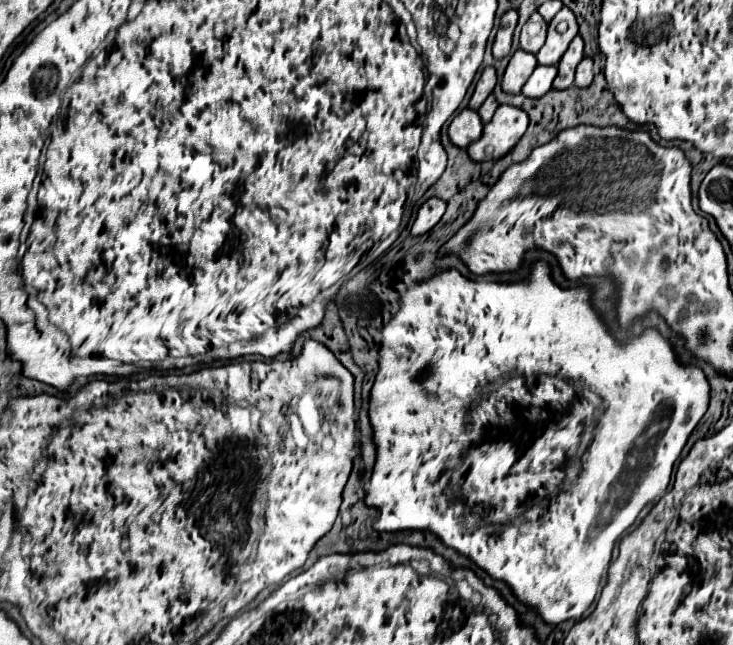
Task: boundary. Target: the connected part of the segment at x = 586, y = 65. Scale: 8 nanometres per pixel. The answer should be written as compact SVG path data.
M585 56L579 66L577 66L577 74L575 74L575 86L585 88L593 82L593 58Z

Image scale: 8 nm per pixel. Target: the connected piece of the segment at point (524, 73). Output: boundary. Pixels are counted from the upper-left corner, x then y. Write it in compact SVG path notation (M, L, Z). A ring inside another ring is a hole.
M517 50L509 64L507 64L507 70L503 74L503 80L501 80L501 86L507 94L519 94L523 84L527 82L527 78L531 76L531 72L535 70L537 66L537 58L535 54L531 52L525 52L525 50Z

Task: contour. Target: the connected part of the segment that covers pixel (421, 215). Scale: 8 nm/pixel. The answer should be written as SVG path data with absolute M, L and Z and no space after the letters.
M429 198L417 212L417 218L413 222L411 234L413 236L421 236L425 232L429 232L445 214L445 202L439 198Z

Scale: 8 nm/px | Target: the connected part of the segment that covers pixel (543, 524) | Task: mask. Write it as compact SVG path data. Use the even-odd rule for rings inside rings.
M535 262L535 264L533 264L533 270L531 270L531 274L529 274L529 278L527 278L527 280L525 280L525 282L519 282L519 284L499 284L499 282L487 282L487 280L471 280L471 278L465 278L465 276L461 276L461 274L459 274L459 272L455 272L455 270L451 270L451 272L443 272L443 274L439 274L439 276L435 276L435 278L431 278L431 280L427 280L427 282L421 282L421 284L417 284L417 286L415 286L415 288L413 288L413 290L409 290L409 292L405 292L405 294L403 294L403 300L401 300L401 310L399 310L399 312L397 312L397 314L395 314L395 316L393 316L393 318L391 318L391 320L389 320L389 322L387 322L387 324L385 324L385 328L383 328L383 346L381 346L381 350L379 350L379 372L377 372L377 378L375 378L375 384L373 384L373 390L371 390L371 410L369 410L369 418L371 418L371 426L373 426L373 430L375 430L375 446L377 446L377 462L375 462L375 468L373 468L373 476L371 476L371 478L370 478L370 481L369 481L369 482L368 482L368 483L367 483L367 484L366 484L366 486L365 486L365 491L366 491L366 497L365 497L365 502L367 502L367 504L369 504L369 506L377 506L377 508L379 508L379 510L381 510L381 514L379 514L379 518L377 518L377 522L375 522L375 524L373 524L373 526L375 526L375 528L377 528L377 530L379 530L379 532L397 532L397 530L429 530L429 532L433 532L433 534L437 534L437 536L439 536L439 538L441 538L441 540L443 540L443 542L445 542L445 544L447 544L447 546L451 546L451 548L455 548L455 550L459 550L459 552L461 552L461 554L465 554L465 556L469 556L469 558L471 558L471 560L473 560L473 562L475 562L475 564L477 564L477 566L479 566L479 568L483 568L483 570L485 570L485 572L487 572L487 574L489 574L489 576L491 576L491 578L497 578L497 580L503 580L503 582L507 582L507 584L509 584L509 586L511 586L511 590L513 590L513 592L515 592L515 596L517 596L517 598L519 598L519 600L521 600L521 602L525 602L525 604L531 604L531 606L533 606L533 608L537 608L537 612L539 612L539 614L541 614L541 616L543 616L543 620L545 620L545 622L549 622L549 624L553 624L553 626L555 626L555 624L559 624L559 622L563 622L563 620L569 620L569 618L575 618L575 620L579 620L579 618L581 618L581 616L583 616L583 612L585 612L585 610L587 610L587 608L589 608L589 606L591 606L591 602L593 602L593 598L595 598L595 594L597 594L597 588L599 588L599 582L601 582L601 576L603 576L603 570L605 570L605 568L607 568L607 566L609 566L609 562L611 562L611 552L613 552L613 546L615 546L615 542L617 542L617 538L619 538L619 536L621 536L621 534L623 534L623 532L625 532L625 530L627 530L627 528L629 528L629 526L631 526L631 524L633 524L633 522L635 522L635 518L637 518L637 516L639 516L639 512L641 512L641 508L643 508L643 506L645 506L645 504L649 504L649 502L651 502L651 500L657 500L657 498L661 498L661 496L663 496L663 494L665 494L665 490L667 490L667 486L669 486L669 480L671 480L671 472L673 472L673 464L675 464L675 460L677 460L677 458L679 458L679 454L681 454L681 450L683 450L683 446L685 446L685 442L687 442L687 438L689 438L689 434L691 434L691 432L693 432L693 428L695 428L695 426L697 426L697 422L699 422L699 420L701 420L701 416L703 416L703 414L705 414L705 410L707 410L707 404L709 404L709 382L707 382L707 378L705 378L705 374L703 374L703 370L701 370L701 368L699 368L699 366L683 366L683 364L679 364L679 362L677 362L677 360L675 360L675 354L673 354L673 348L671 348L671 344L669 344L669 342L667 342L667 340L665 340L665 338L663 338L663 336L661 336L661 334L657 334L657 332L655 332L655 330L647 330L647 332L645 332L645 334L643 334L643 336L639 336L639 338L635 338L635 340L629 340L629 342L627 342L627 344L619 344L619 342L617 342L617 340L615 340L615 338L613 338L613 336L611 336L611 334L609 334L609 330L607 330L607 328L605 328L605 326L603 326L603 324L601 324L601 320L599 320L599 318L597 318L597 316L595 316L595 312L593 312L593 308L591 308L591 304L589 304L589 290L587 290L587 288L577 288L577 290L563 290L563 288L559 288L559 286L557 286L557 284L555 284L555 282L553 282L553 280L551 280L551 276L549 276L549 266L547 266L547 264L545 264L545 262ZM421 372L429 372L429 376L425 376L425 380L419 380L419 374L421 374ZM541 373L554 373L554 374L559 374L559 376L561 376L561 377L565 377L565 378L567 378L567 379L570 379L570 380L555 380L555 376L551 376L551 374L541 374ZM487 386L491 386L491 387L492 387L492 388L493 388L493 389L497 389L497 388L499 388L499 386L501 386L501 387L500 387L500 388L499 388L499 390L497 390L497 392L489 392L489 394L485 394L485 396L481 396L481 398L479 398L479 392L481 392L481 390L483 390L483 388L487 388ZM594 416L595 416L595 420L596 420L596 423L597 423L597 426L595 426L595 438L593 438L593 442L591 442L591 444L589 444L589 446L587 446L587 452L585 452L585 456L583 456L583 455L584 455L584 451L583 451L583 450L578 450L578 449L579 449L579 448L580 448L580 445L581 445L581 443L580 443L580 441L579 441L579 435L580 435L580 434L581 434L581 433L582 433L582 432L583 432L583 428L585 428L585 426L590 426L590 425L592 425L592 426L594 426L594 424L595 424L595 421L594 421ZM565 460L581 460L581 472L579 472L579 474L577 474L577 476L575 476L575 480L573 480L573 482L571 482L571 488L569 488L569 490L567 490L567 492L555 492L555 484L561 484L561 476L559 476L559 472L561 472L561 468L563 468L563 464L565 464ZM449 463L450 463L450 464L452 464L452 467L451 467L451 468L444 468L444 466L447 466L447 464L449 464ZM448 480L449 480L449 485L448 485L448 492L447 492L447 493L446 493L446 490L447 490L447 489L446 489L446 487L445 487L445 491L444 491L444 493L445 493L445 494L448 494L448 495L449 495L449 498L450 498L450 501L451 501L451 502L449 502L449 500L447 500L447 498L445 498L445 496L443 496L443 492L441 492L441 490L439 490L439 489L438 489L438 488L439 488L439 487L438 487L438 486L439 486L439 485L438 485L438 484L439 484L439 482L441 482L441 483L442 483L442 482L443 482L443 483L444 483L444 484L445 484L445 486L447 486L447 483L448 483ZM509 496L519 496L519 502L515 502L515 500L513 500L513 498L509 498ZM549 496L551 496L551 500L549 500L549 504L547 504L547 506L545 506L545 508L541 508L541 510L539 510L539 512L531 512L531 514L525 514L525 506L527 506L527 504L529 504L529 502L531 502L531 500L537 500L537 498L549 498ZM467 506L469 506L469 508L473 508L473 510L477 510L477 512L483 512L483 510L485 510L485 512L487 512L487 510L489 510L489 508L487 508L487 506L489 506L489 507L492 507L492 508L501 508L501 510L495 510L495 520L493 520L493 522L499 522L499 524L503 524L503 528L499 528L499 532L491 532L491 534L487 534L487 532L485 532L485 530L481 530L481 528L469 528L469 526L467 526L467 518L465 518L465 510L467 510Z

